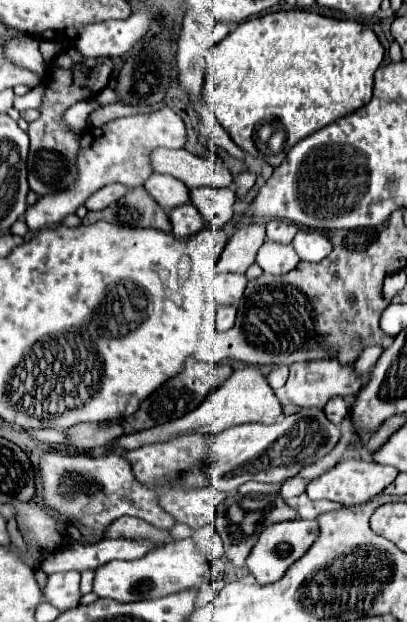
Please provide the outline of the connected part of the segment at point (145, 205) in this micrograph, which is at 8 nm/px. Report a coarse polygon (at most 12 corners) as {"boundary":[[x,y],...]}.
{"boundary":[[143,187],[117,203],[89,211],[83,223],[101,219],[125,227],[171,231],[167,213]]}

